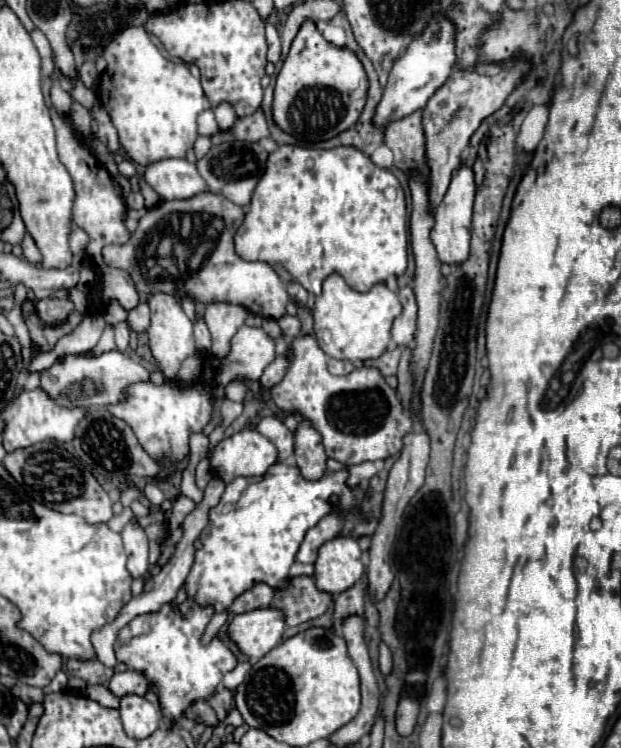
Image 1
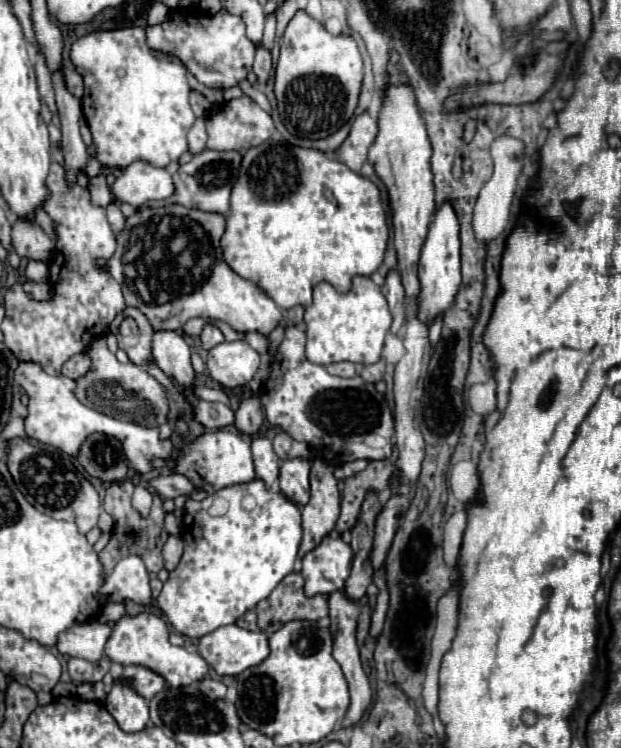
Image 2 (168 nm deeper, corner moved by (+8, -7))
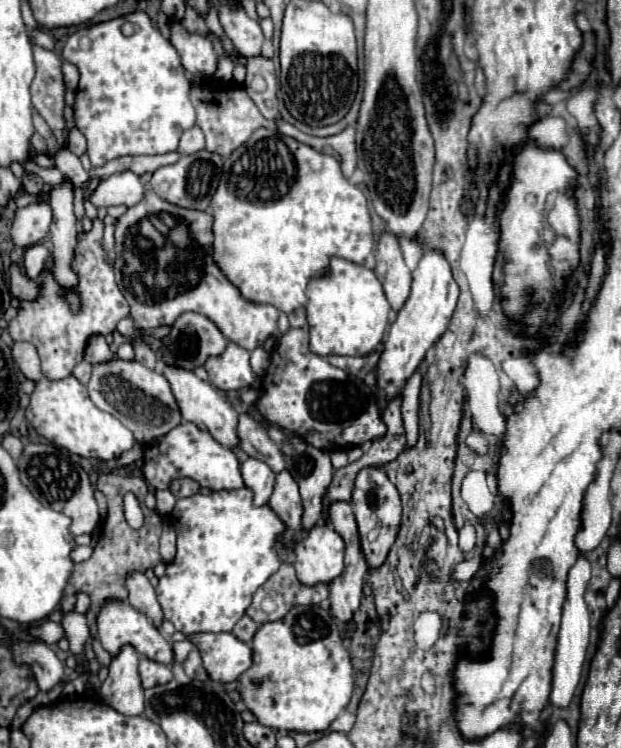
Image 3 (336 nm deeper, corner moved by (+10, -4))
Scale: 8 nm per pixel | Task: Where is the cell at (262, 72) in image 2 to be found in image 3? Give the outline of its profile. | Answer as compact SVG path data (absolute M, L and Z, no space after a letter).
M264 57L248 59L244 89L248 91L248 97L258 105L260 113L266 119L280 119L276 85L278 85L276 71L270 59L264 59Z

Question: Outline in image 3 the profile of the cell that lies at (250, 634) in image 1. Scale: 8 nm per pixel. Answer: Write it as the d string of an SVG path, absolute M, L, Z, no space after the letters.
M198 633L188 639L200 649L210 681L230 683L252 665L250 645L232 633Z

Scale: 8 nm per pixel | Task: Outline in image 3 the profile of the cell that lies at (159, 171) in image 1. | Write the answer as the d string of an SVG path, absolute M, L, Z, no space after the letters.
M132 171L114 173L106 179L100 179L98 187L90 193L92 205L98 207L114 207L114 205L126 205L132 207L140 203L144 197L144 185L140 183L140 177Z

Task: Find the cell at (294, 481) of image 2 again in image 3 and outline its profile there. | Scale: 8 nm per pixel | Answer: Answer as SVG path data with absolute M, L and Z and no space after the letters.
M288 471L276 475L276 487L268 507L278 515L284 527L288 527L288 535L284 535L284 539L296 541L302 533L302 501L298 495L298 485Z

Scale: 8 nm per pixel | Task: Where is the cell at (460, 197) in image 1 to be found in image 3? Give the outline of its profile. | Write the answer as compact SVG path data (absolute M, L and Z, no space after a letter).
M428 251L422 255L418 267L412 273L412 287L398 319L390 327L384 351L376 367L376 387L386 393L386 401L400 395L406 381L412 377L416 367L422 363L426 351L434 345L438 337L448 329L450 317L458 301L458 285L452 279L450 265L440 251Z

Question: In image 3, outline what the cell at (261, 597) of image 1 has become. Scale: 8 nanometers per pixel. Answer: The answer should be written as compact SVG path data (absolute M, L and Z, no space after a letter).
M244 615L244 617L234 625L232 633L234 633L240 641L244 641L244 643L252 643L252 637L254 637L256 629L258 629L256 623L254 623L248 615Z

